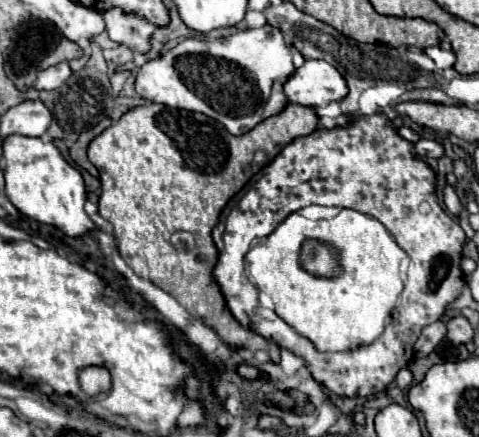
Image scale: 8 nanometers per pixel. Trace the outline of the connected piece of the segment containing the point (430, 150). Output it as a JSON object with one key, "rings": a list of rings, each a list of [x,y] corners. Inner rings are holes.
{"rings":[[[420,139],[414,143],[414,153],[424,157],[424,159],[438,159],[444,155],[444,149],[438,141],[432,141],[432,139]]]}

